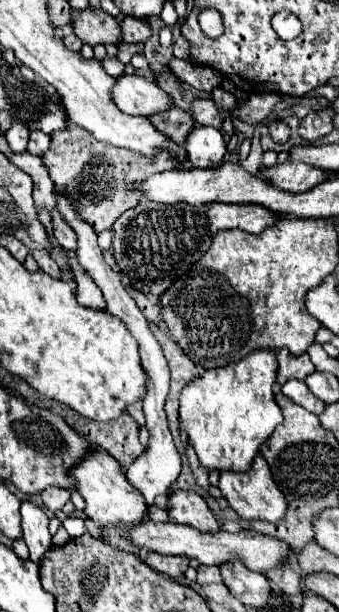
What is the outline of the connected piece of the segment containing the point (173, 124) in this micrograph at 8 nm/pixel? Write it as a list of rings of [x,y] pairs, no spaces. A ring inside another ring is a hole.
[[[171,108],[169,112],[153,114],[149,118],[151,118],[151,122],[155,124],[157,130],[161,130],[163,134],[167,134],[171,140],[175,140],[181,146],[185,144],[185,138],[189,136],[189,130],[195,128],[191,114],[183,112],[181,108]]]

